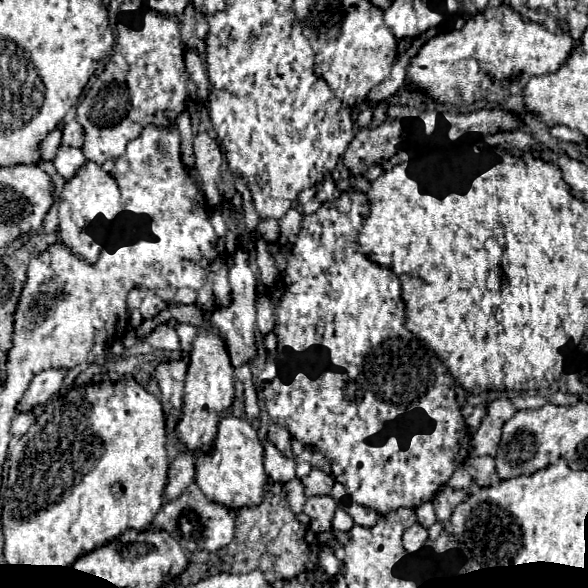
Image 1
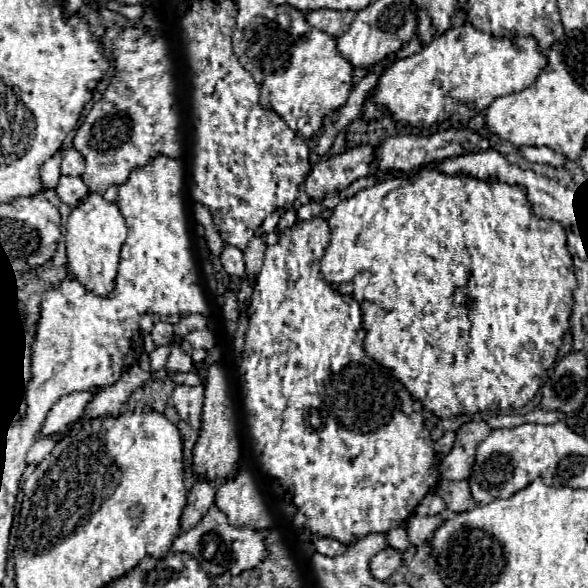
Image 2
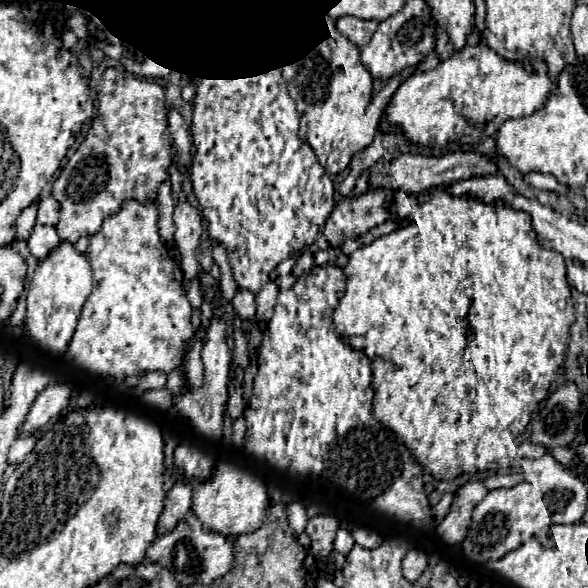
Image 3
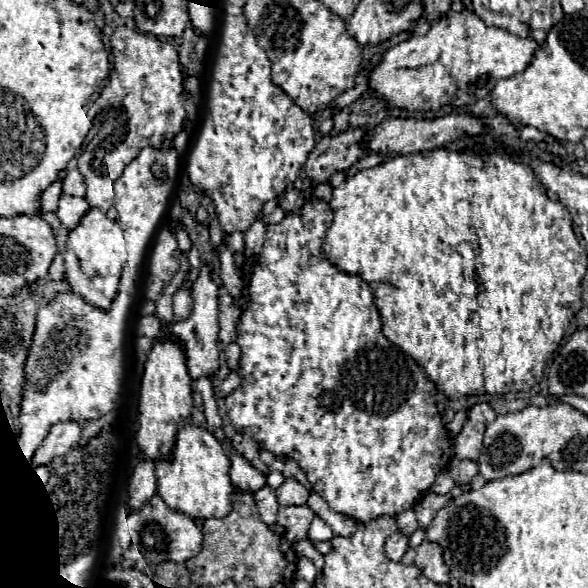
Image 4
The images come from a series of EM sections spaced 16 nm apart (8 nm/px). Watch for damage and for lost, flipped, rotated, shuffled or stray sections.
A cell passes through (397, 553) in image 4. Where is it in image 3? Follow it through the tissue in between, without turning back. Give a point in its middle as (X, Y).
(417, 561)

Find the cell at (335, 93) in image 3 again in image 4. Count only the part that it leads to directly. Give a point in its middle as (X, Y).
(316, 60)

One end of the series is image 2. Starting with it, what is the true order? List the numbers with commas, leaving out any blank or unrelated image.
2, 3, 1, 4

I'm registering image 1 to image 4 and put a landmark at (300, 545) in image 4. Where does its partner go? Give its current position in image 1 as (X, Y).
(323, 536)

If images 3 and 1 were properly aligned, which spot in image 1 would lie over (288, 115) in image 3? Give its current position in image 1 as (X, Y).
(302, 53)

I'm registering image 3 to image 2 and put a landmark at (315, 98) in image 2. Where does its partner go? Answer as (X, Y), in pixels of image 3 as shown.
(345, 134)

